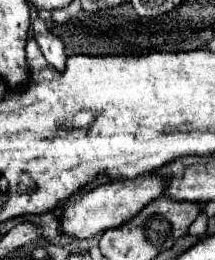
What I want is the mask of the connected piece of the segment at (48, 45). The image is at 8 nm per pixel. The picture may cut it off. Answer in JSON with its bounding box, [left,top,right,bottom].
[36,30,66,70]

